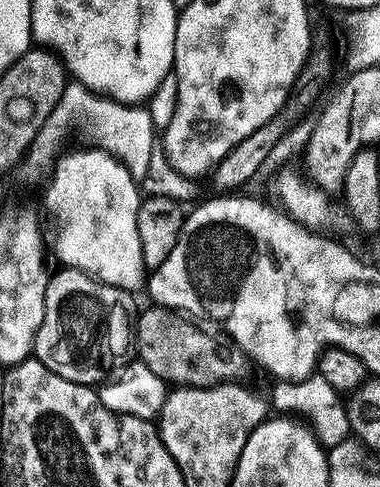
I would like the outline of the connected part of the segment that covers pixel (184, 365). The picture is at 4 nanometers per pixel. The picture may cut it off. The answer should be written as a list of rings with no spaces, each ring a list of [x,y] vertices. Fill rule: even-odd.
[[[149,306],[136,316],[136,356],[145,366],[152,370],[170,386],[185,386],[187,388],[211,388],[217,384],[233,384],[241,381],[246,372],[248,357],[245,352],[236,350],[234,341],[230,338],[221,340],[213,336],[206,328],[201,328],[201,323],[187,318],[183,313],[161,306]]]

